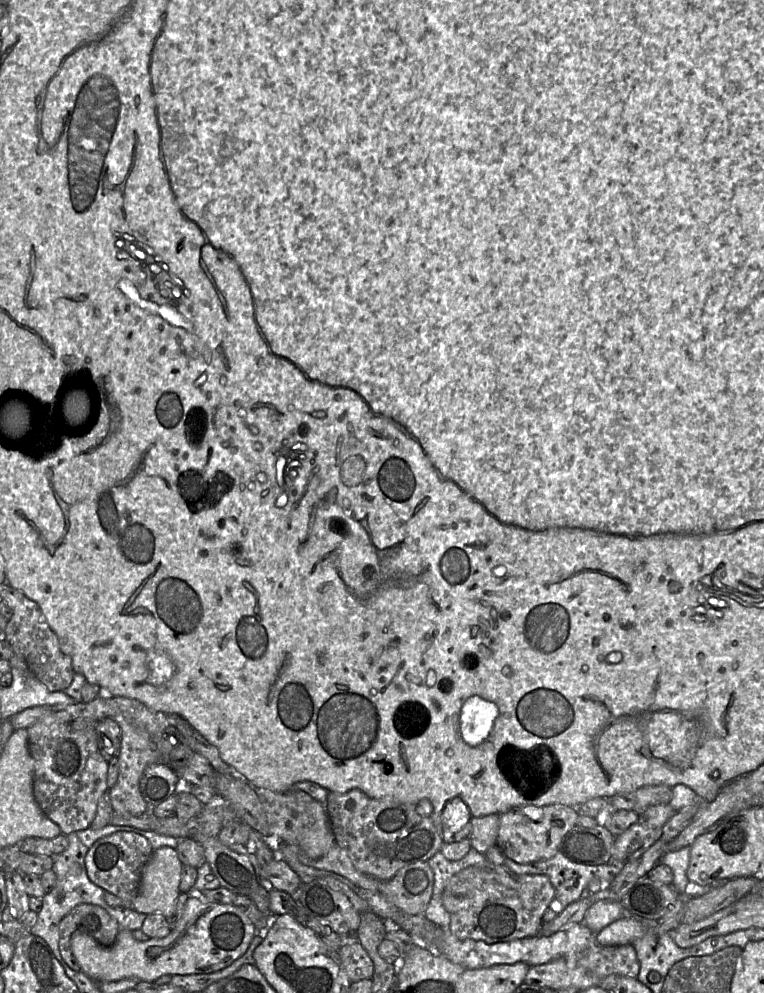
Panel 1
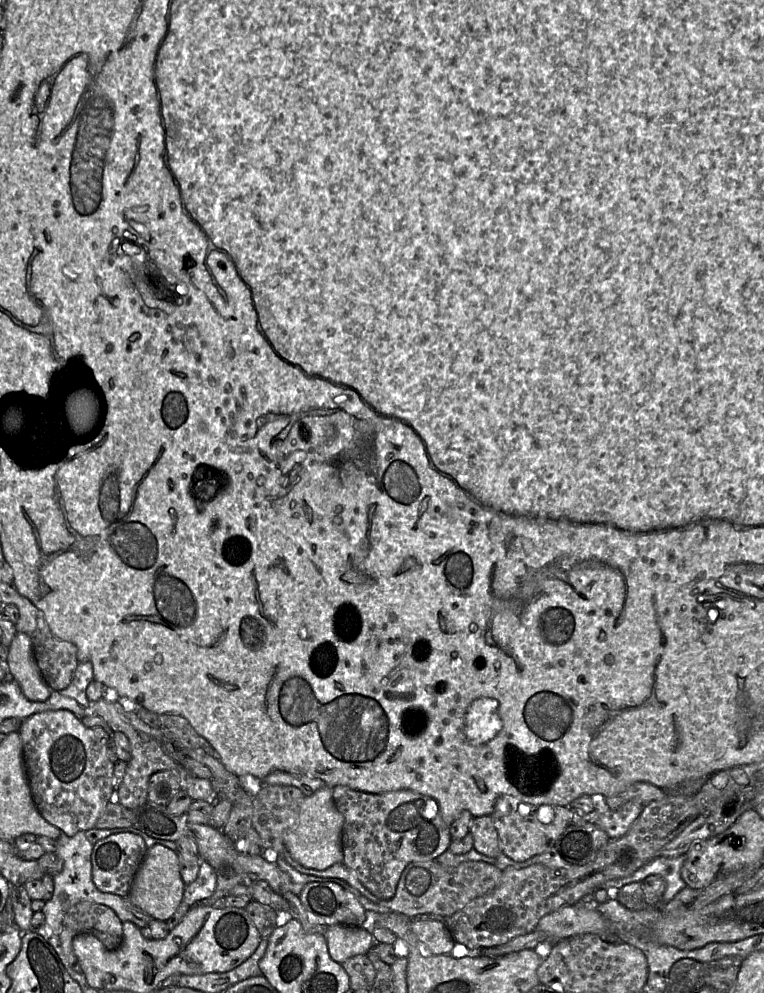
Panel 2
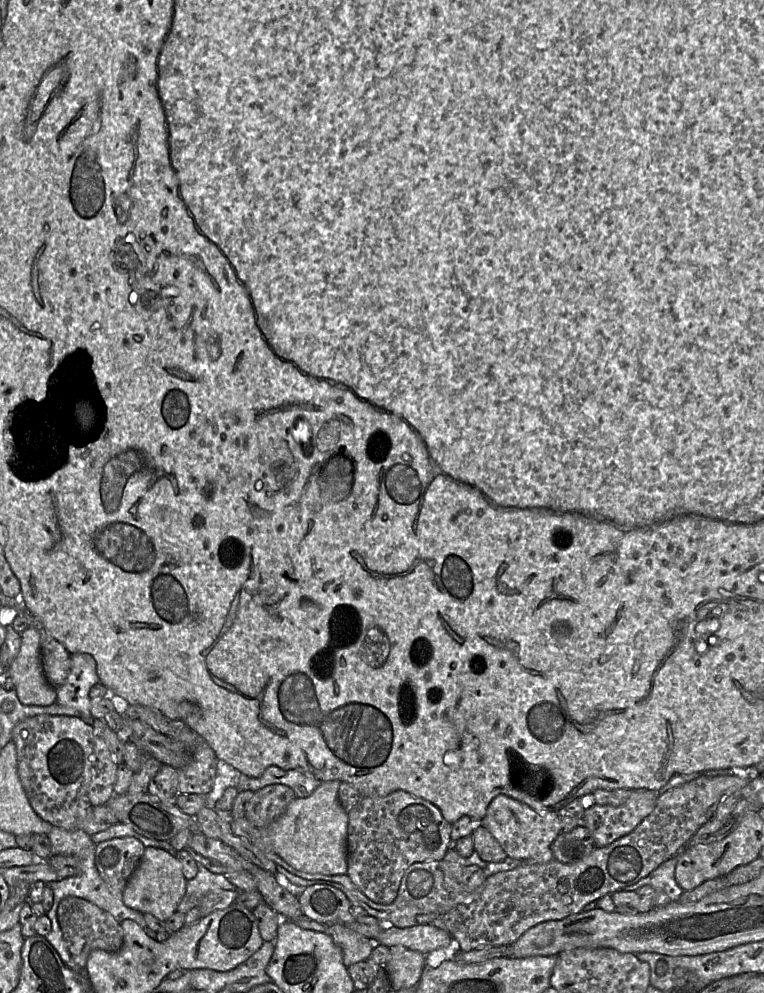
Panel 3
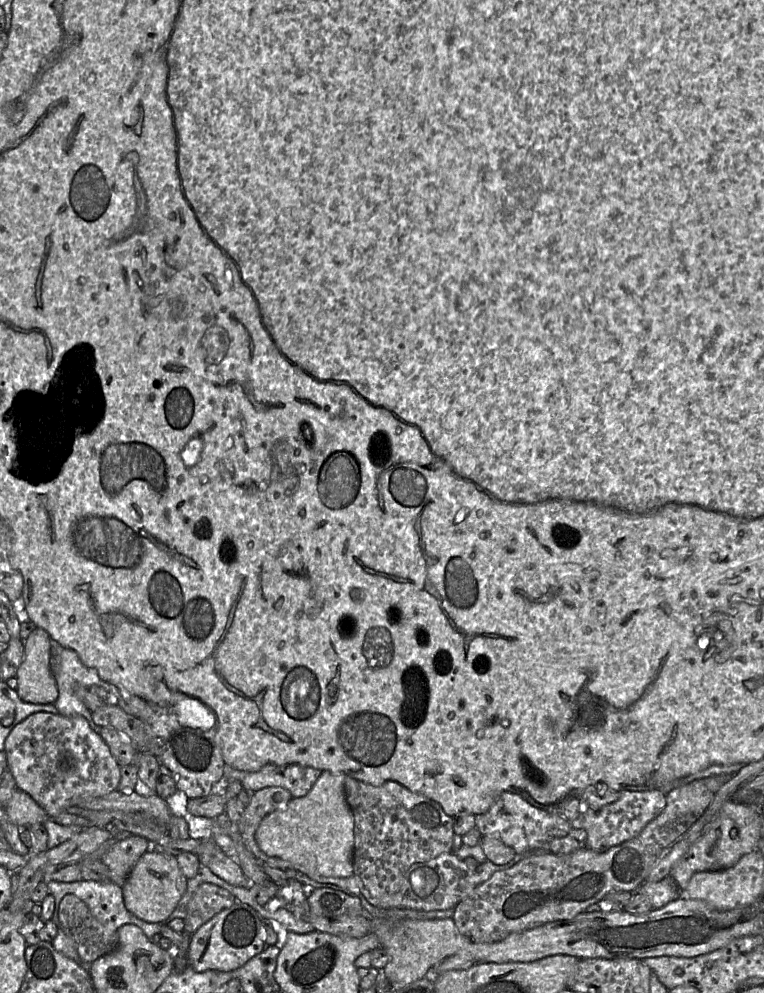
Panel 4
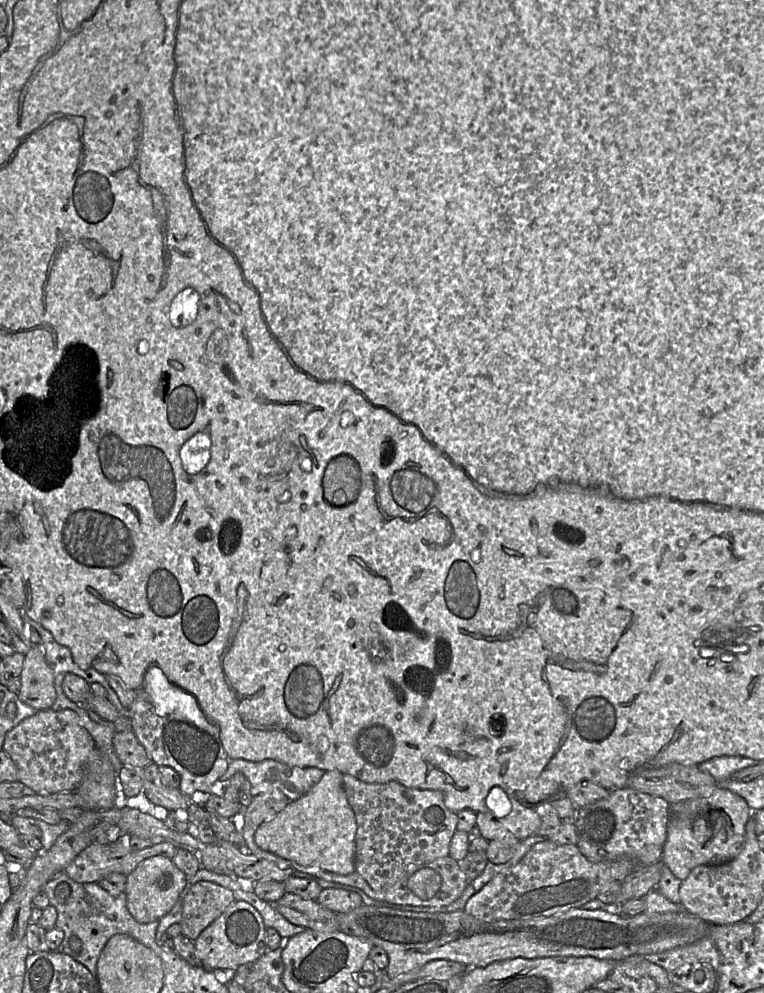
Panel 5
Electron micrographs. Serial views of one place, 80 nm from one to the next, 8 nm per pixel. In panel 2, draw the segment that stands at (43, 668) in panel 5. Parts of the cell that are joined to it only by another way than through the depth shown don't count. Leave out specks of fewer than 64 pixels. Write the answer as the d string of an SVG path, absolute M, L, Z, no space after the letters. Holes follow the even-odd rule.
M17 633L9 647L8 672L19 684L24 696L34 702L46 701L52 690L44 681L35 661L31 639Z

